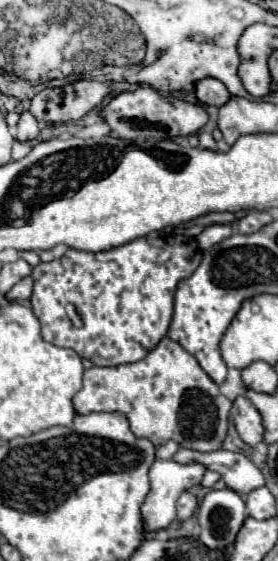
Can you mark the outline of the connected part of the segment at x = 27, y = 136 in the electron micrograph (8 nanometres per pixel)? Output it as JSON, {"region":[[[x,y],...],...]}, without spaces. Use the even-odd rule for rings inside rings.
{"region":[[[23,112],[21,114],[21,120],[17,124],[17,140],[19,142],[27,142],[27,140],[33,140],[39,136],[39,122],[37,118],[31,114],[31,112]]]}

